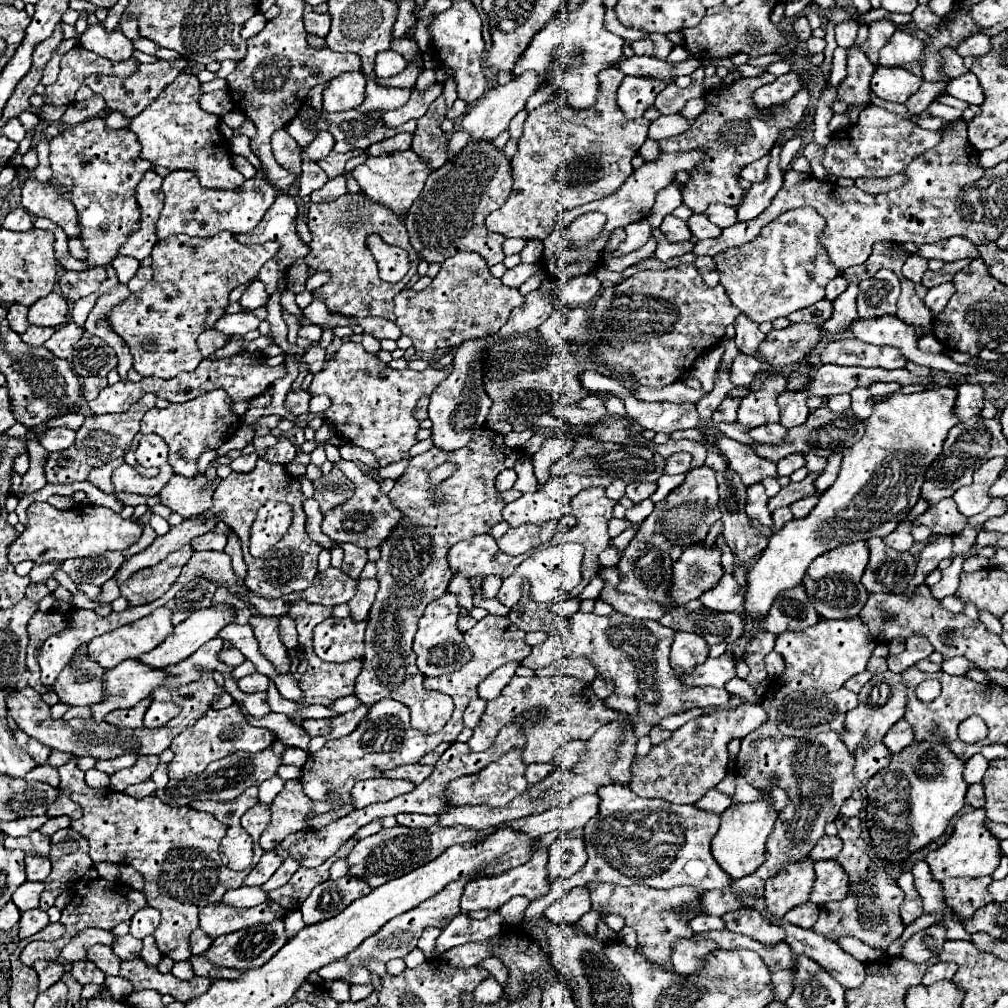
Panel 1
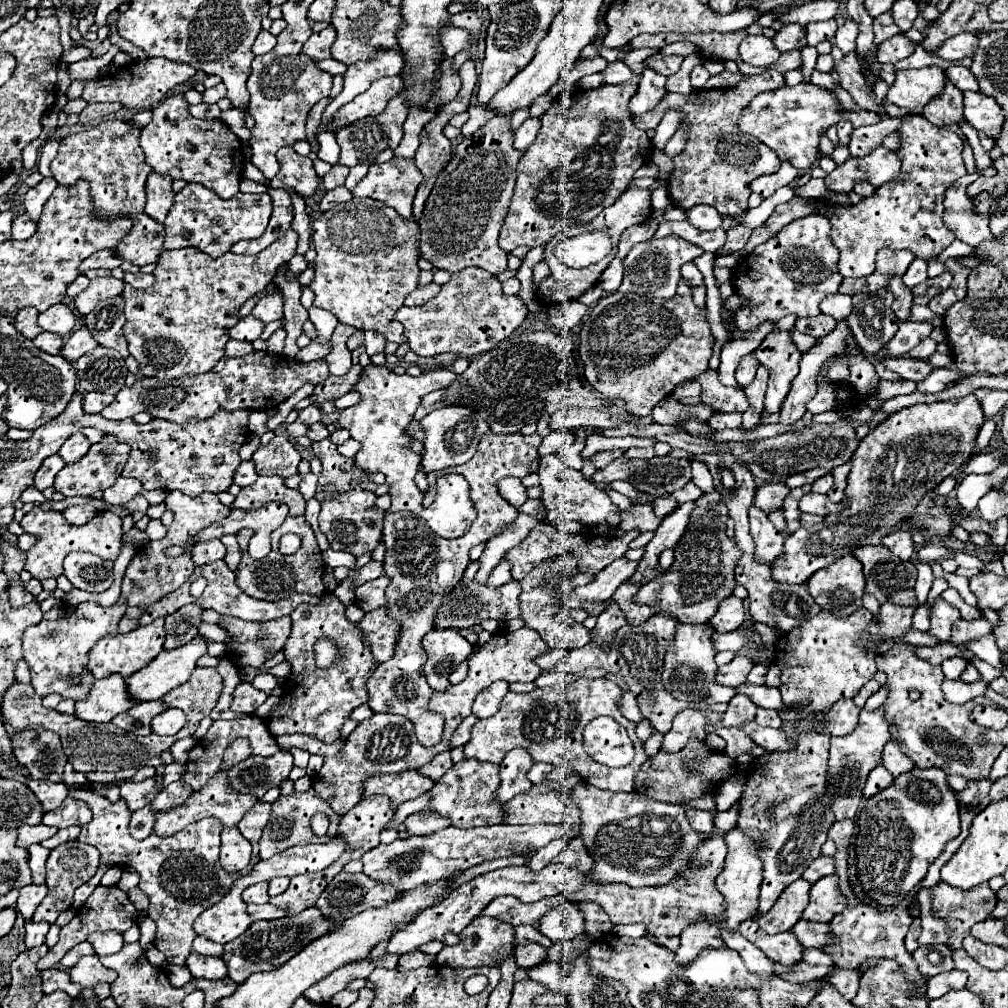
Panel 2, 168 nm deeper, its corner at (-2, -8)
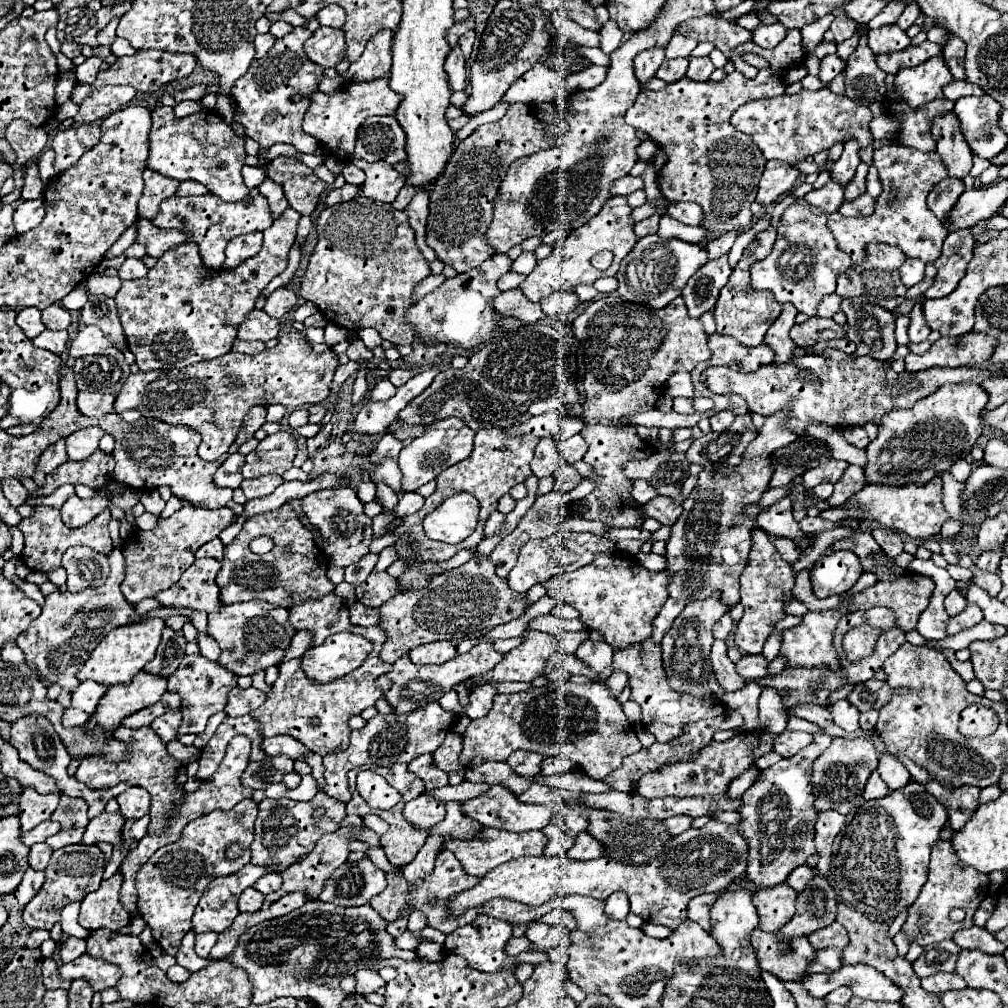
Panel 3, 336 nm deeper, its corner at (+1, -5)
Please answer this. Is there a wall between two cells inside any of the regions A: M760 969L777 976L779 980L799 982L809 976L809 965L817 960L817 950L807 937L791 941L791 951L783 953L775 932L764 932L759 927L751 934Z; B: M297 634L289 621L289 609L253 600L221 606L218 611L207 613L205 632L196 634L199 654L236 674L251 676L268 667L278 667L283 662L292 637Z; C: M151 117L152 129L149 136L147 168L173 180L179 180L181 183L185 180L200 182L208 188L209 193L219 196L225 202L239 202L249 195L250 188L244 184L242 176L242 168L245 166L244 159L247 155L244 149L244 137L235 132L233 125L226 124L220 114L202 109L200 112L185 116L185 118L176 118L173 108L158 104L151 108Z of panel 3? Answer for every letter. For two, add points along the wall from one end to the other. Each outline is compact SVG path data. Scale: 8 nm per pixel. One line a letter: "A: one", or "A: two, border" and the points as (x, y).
A: one
B: two, border (206, 633), (219, 647), (220, 653), (217, 661)
C: one

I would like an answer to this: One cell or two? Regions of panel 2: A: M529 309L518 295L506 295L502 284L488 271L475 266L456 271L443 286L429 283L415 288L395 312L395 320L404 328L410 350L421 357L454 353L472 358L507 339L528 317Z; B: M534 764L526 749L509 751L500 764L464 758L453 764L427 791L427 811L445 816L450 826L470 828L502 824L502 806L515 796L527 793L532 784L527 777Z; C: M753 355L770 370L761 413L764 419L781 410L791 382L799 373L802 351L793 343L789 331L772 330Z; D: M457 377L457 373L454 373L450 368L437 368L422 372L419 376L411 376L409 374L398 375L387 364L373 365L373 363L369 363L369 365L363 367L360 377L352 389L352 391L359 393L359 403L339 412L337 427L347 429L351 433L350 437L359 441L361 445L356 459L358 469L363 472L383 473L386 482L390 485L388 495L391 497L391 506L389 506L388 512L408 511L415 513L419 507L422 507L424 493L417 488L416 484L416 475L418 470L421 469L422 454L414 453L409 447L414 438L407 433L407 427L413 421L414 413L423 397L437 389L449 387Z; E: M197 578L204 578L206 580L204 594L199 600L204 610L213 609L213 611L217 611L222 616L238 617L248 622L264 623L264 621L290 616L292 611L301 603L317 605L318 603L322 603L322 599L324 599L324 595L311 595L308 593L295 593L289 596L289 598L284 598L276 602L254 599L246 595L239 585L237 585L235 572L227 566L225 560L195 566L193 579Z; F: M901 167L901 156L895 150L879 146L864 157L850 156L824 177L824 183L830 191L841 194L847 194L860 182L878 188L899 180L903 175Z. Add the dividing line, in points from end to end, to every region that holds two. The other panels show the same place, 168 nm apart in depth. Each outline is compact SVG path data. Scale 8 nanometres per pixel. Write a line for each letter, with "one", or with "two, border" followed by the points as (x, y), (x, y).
A: two, border (441, 286), (438, 292), (425, 302), (413, 306), (403, 304)
B: two, border (500, 764), (499, 780), (493, 792), (493, 797), (502, 805)
C: one
D: one
E: one
F: one

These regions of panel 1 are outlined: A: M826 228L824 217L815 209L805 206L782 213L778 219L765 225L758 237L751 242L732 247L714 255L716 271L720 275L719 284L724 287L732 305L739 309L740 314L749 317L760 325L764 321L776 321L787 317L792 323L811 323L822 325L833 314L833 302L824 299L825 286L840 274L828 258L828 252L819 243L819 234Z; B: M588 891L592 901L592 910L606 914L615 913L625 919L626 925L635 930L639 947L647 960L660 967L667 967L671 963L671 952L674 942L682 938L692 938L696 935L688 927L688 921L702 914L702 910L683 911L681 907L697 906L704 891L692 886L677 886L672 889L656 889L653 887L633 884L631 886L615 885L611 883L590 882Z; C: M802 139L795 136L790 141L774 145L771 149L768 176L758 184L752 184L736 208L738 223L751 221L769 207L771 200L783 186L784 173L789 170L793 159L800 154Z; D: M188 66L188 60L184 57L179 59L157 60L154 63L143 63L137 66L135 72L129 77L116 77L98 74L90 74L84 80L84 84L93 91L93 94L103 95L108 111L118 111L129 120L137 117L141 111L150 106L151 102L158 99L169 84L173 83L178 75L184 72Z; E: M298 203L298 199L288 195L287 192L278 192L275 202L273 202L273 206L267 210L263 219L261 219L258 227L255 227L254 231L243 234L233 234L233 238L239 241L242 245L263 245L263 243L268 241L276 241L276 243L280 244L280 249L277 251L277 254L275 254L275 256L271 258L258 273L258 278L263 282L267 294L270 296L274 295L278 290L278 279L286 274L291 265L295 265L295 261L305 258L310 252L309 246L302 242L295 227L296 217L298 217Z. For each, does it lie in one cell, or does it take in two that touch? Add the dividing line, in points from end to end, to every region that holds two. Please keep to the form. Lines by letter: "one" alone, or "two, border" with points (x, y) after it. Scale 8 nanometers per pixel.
A: two, border (823, 299), (821, 298), (816, 303), (795, 310), (786, 316)
B: one
C: two, border (782, 143), (778, 167), (783, 173)
D: one
E: one

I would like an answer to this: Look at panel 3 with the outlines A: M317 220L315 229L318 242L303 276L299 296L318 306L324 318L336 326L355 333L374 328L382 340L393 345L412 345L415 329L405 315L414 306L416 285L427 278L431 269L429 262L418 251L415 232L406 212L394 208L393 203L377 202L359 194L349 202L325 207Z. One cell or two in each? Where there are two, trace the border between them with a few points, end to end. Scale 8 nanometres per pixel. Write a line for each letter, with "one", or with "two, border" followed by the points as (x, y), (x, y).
A: one

